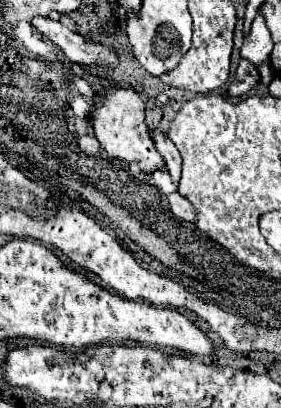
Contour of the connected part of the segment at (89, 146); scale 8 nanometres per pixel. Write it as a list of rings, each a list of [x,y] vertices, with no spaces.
[[[83,136],[83,138],[79,138],[79,148],[87,156],[95,156],[95,154],[99,154],[101,144],[99,144],[99,140],[95,140],[95,136]]]

